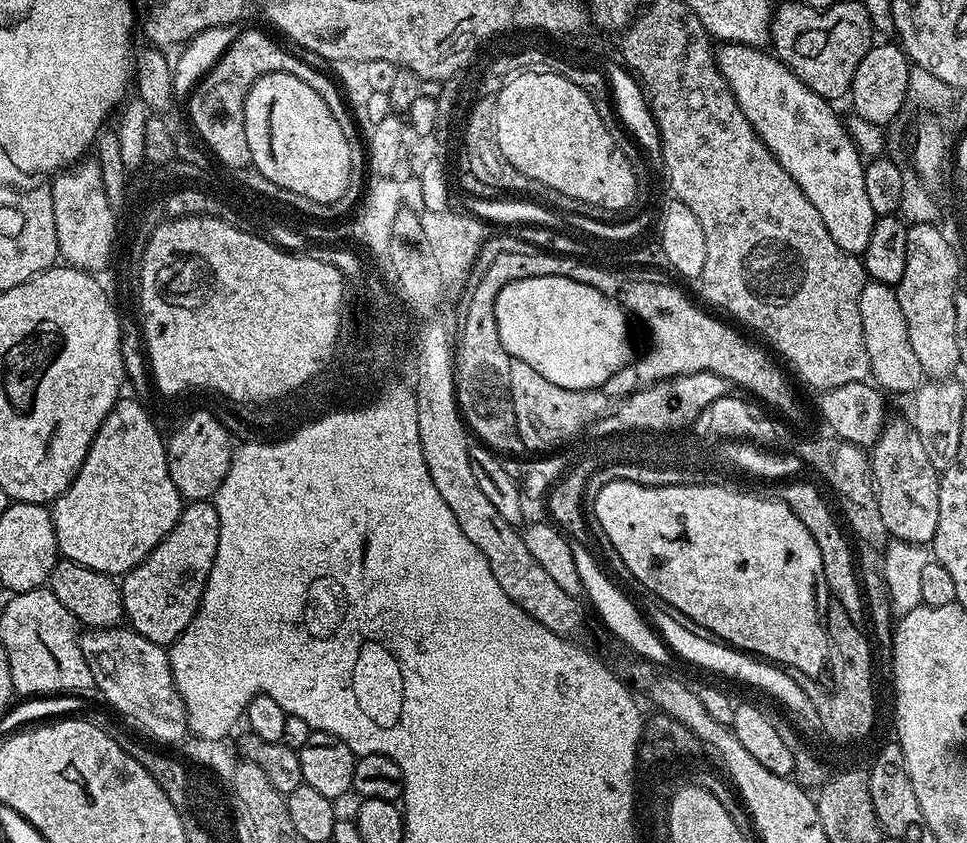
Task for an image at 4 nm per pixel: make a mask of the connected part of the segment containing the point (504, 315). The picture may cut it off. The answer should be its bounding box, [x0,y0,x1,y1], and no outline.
[492,275,633,392]

